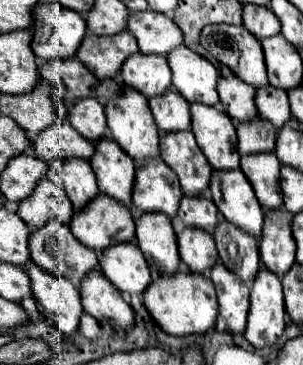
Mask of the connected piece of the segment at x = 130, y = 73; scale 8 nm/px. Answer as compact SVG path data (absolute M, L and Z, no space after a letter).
M137 54L125 60L121 68L121 80L127 88L141 92L147 100L165 94L171 88L171 68L165 56Z

